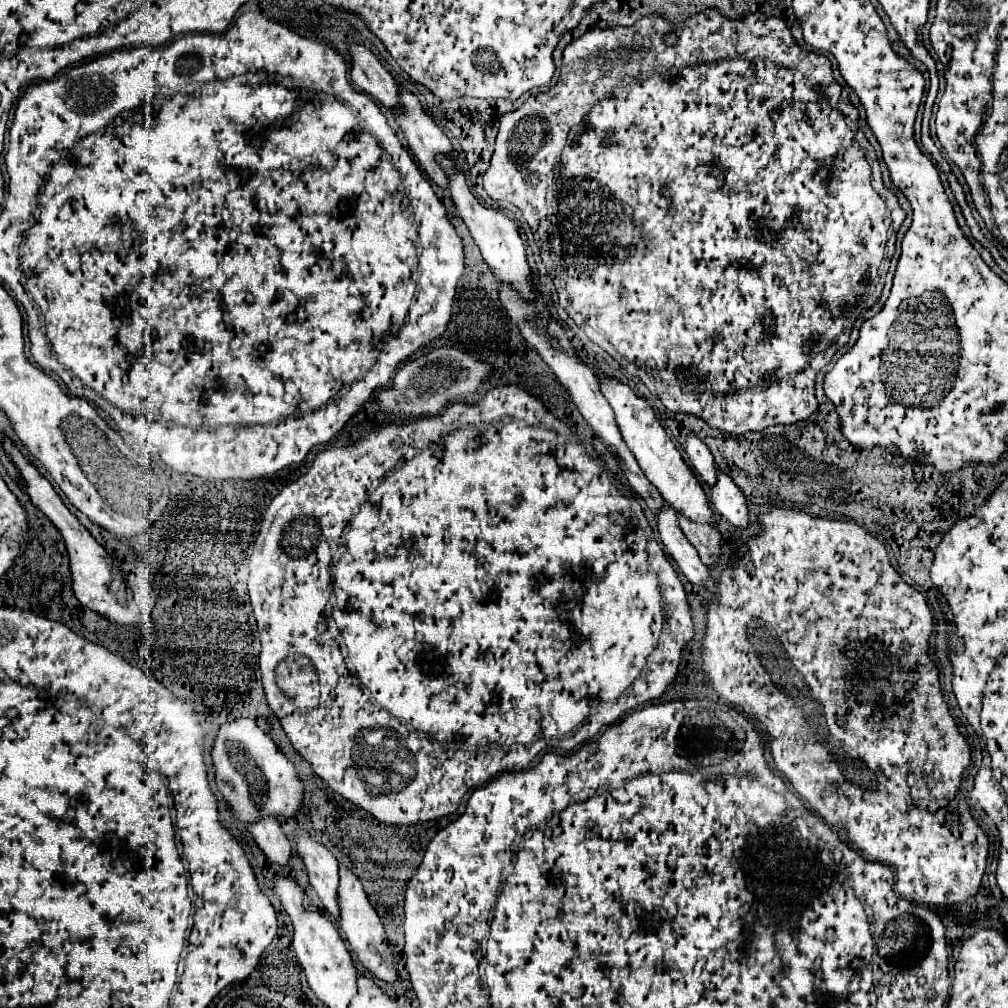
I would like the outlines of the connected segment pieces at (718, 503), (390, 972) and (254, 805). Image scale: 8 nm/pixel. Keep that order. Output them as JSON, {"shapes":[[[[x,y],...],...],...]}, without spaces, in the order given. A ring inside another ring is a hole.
{"shapes":[[[[716,472],[716,484],[710,486],[710,502],[718,514],[722,514],[734,526],[748,524],[748,510],[746,498],[742,490],[734,484],[734,480],[724,472]]],[[[340,864],[340,884],[338,884],[338,910],[340,910],[340,920],[338,926],[342,930],[342,934],[346,936],[346,940],[350,942],[354,954],[358,956],[358,960],[364,964],[364,968],[368,968],[376,978],[386,980],[386,982],[394,982],[396,980],[396,956],[392,954],[392,948],[388,946],[386,940],[386,932],[384,926],[376,914],[376,910],[372,908],[372,904],[368,902],[368,896],[358,880],[358,876],[354,876],[344,864]]],[[[252,718],[220,726],[212,760],[216,766],[218,790],[230,802],[230,808],[240,822],[250,822],[260,814],[274,814],[278,818],[292,818],[298,814],[304,784],[298,778],[294,764],[276,748],[270,736],[264,734]]]]}

